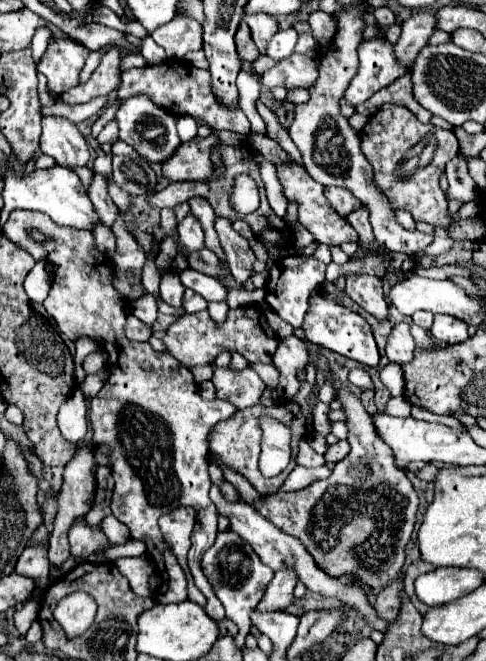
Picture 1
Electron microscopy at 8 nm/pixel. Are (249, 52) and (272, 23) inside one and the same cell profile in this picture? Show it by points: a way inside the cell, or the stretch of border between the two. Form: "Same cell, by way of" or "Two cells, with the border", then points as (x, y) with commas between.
Two cells, with the border (243, 19), (249, 26), (252, 40), (254, 41), (254, 44), (258, 47), (259, 56)

